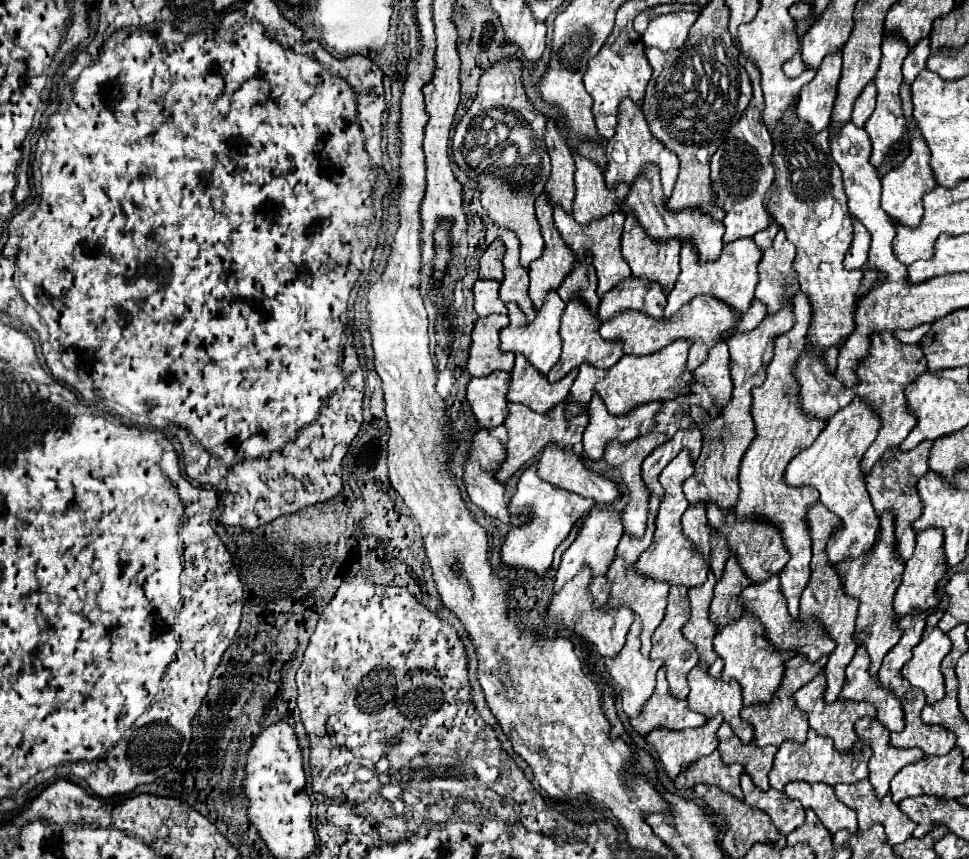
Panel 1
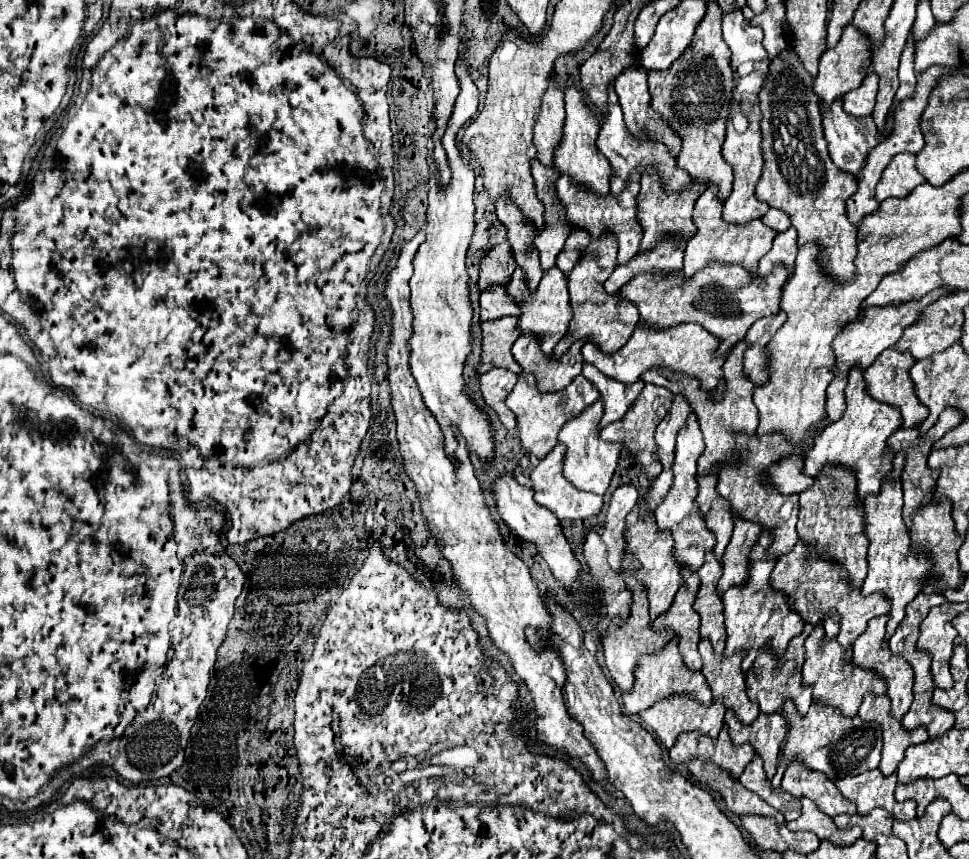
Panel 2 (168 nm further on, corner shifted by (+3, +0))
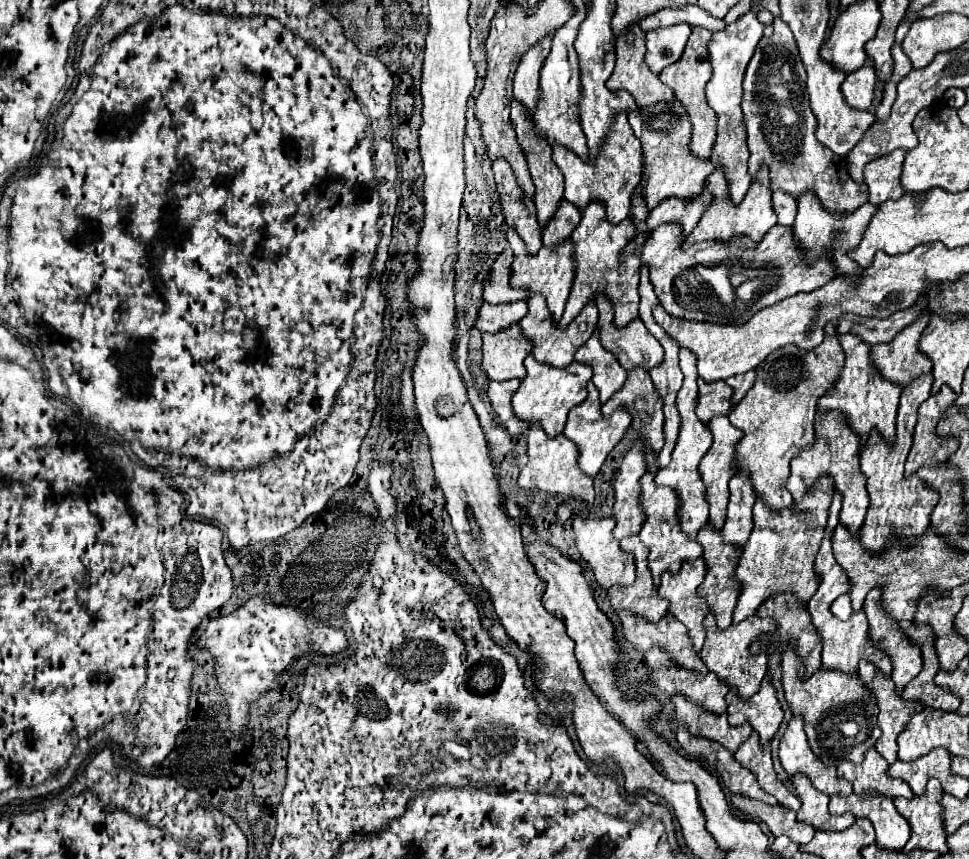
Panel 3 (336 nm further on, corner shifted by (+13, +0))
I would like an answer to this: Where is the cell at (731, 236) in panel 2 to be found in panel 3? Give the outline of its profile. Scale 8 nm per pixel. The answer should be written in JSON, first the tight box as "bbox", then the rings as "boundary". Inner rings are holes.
{"bbox":[684,167,776,247],"boundary":[[[762,167],[762,171],[758,171],[758,175],[754,177],[750,191],[746,193],[746,199],[740,203],[740,207],[734,207],[730,203],[730,195],[726,195],[726,177],[722,175],[722,171],[714,171],[708,179],[706,179],[706,187],[714,193],[714,199],[710,203],[710,207],[706,209],[706,213],[702,215],[700,223],[696,225],[696,229],[686,237],[684,247],[704,241],[704,239],[718,239],[718,241],[728,241],[730,237],[736,235],[748,235],[750,239],[754,239],[756,243],[768,233],[768,229],[772,225],[776,225],[776,213],[772,209],[772,191],[770,191],[770,175],[766,171],[766,167]]]}

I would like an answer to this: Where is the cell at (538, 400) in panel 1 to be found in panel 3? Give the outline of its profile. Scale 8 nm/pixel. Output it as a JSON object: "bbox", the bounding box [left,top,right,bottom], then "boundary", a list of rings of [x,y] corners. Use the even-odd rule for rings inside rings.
{"bbox":[520,295,598,367],"boundary":[[[532,295],[528,299],[528,315],[520,321],[522,333],[532,339],[534,349],[532,349],[532,357],[540,359],[542,363],[548,363],[552,367],[568,367],[574,361],[574,353],[578,351],[578,347],[592,335],[592,331],[596,329],[598,323],[598,309],[596,303],[588,303],[582,313],[578,315],[578,319],[574,319],[574,323],[570,323],[570,327],[560,329],[558,323],[554,323],[554,319],[550,319],[548,307],[546,307],[546,299],[542,299],[542,295]]]}

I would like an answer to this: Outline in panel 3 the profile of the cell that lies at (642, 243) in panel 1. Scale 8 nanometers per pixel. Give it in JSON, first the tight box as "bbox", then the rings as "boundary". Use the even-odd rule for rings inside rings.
{"bbox":[628,103,716,209],"boundary":[[[656,103],[654,107],[638,107],[634,115],[628,115],[634,135],[640,139],[644,149],[644,175],[648,177],[644,187],[644,201],[650,209],[654,209],[666,197],[680,197],[684,201],[694,199],[706,185],[706,177],[716,171],[710,159],[698,159],[690,155],[688,143],[692,135],[692,123],[686,115],[682,103]]]}

